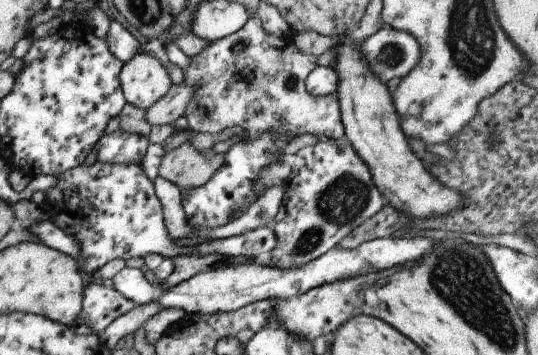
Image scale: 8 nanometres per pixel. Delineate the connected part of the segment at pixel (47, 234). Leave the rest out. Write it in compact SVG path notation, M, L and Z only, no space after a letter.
M34 221L25 231L36 236L36 240L48 248L56 249L75 259L75 263L78 267L78 263L80 262L80 258L78 257L78 242L71 236L65 235L63 230L59 229L52 221Z

